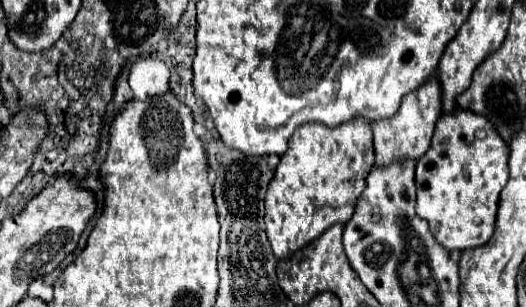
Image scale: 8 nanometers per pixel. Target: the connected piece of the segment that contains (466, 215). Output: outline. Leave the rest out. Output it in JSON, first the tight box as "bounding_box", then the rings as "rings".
{"bounding_box":[415,108,509,250],"rings":[[[455,108],[453,112],[441,114],[435,126],[431,146],[427,154],[423,154],[423,158],[419,158],[417,162],[415,182],[417,182],[417,214],[419,218],[425,218],[429,222],[431,234],[447,250],[477,248],[489,242],[489,238],[493,236],[499,192],[503,190],[509,178],[507,158],[509,158],[509,146],[499,136],[499,132],[495,130],[495,126],[487,116],[463,108]]]}

